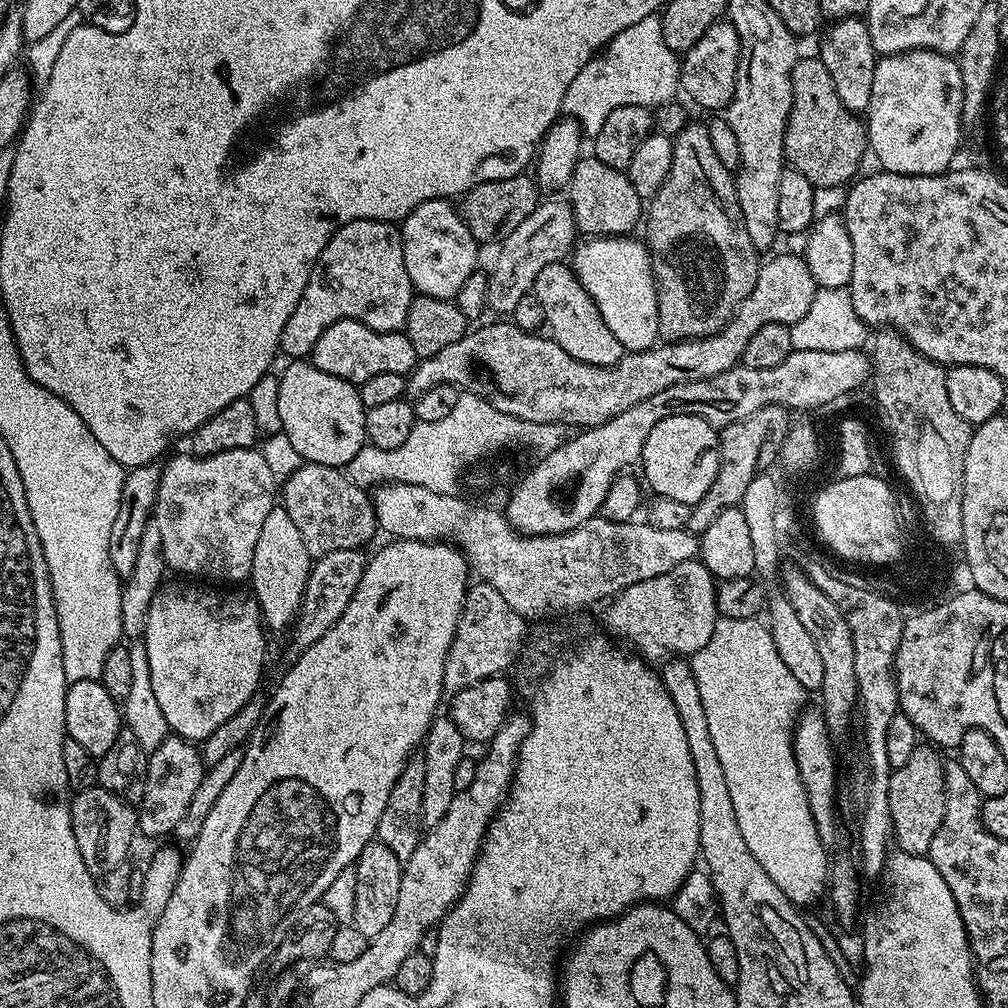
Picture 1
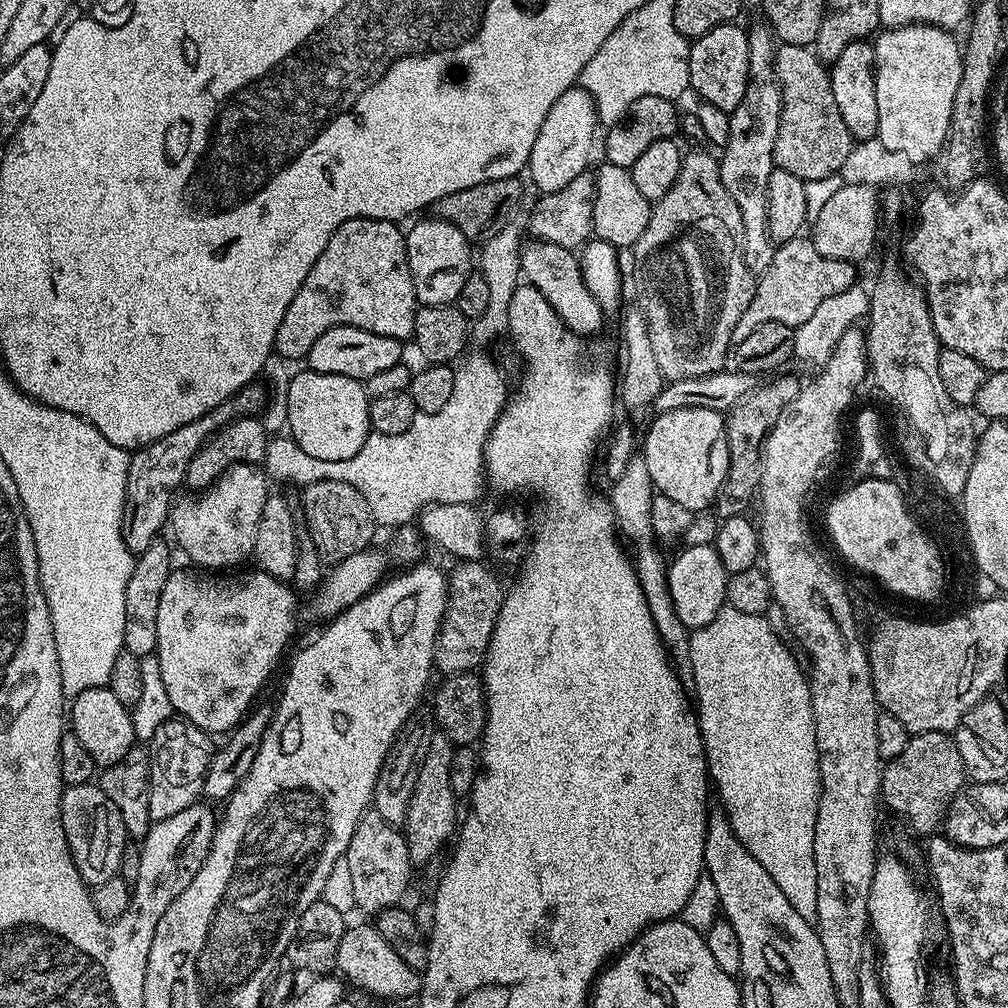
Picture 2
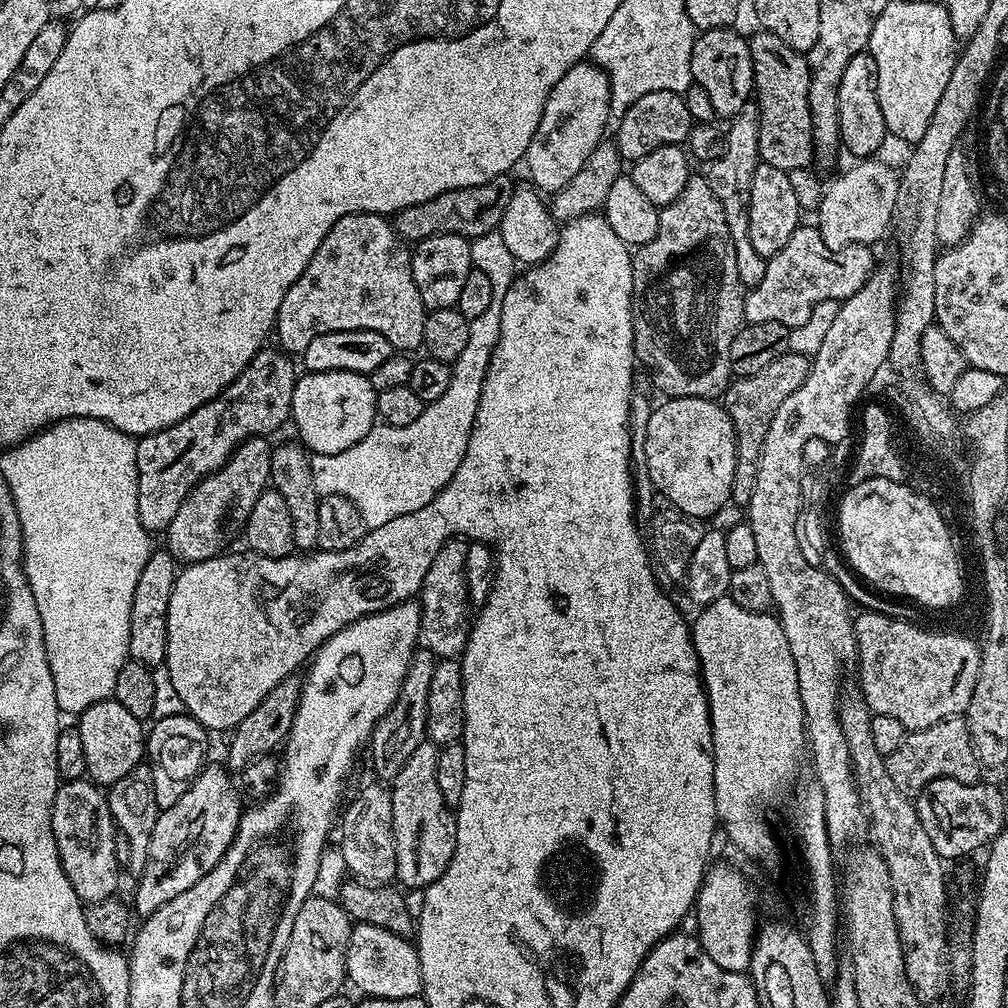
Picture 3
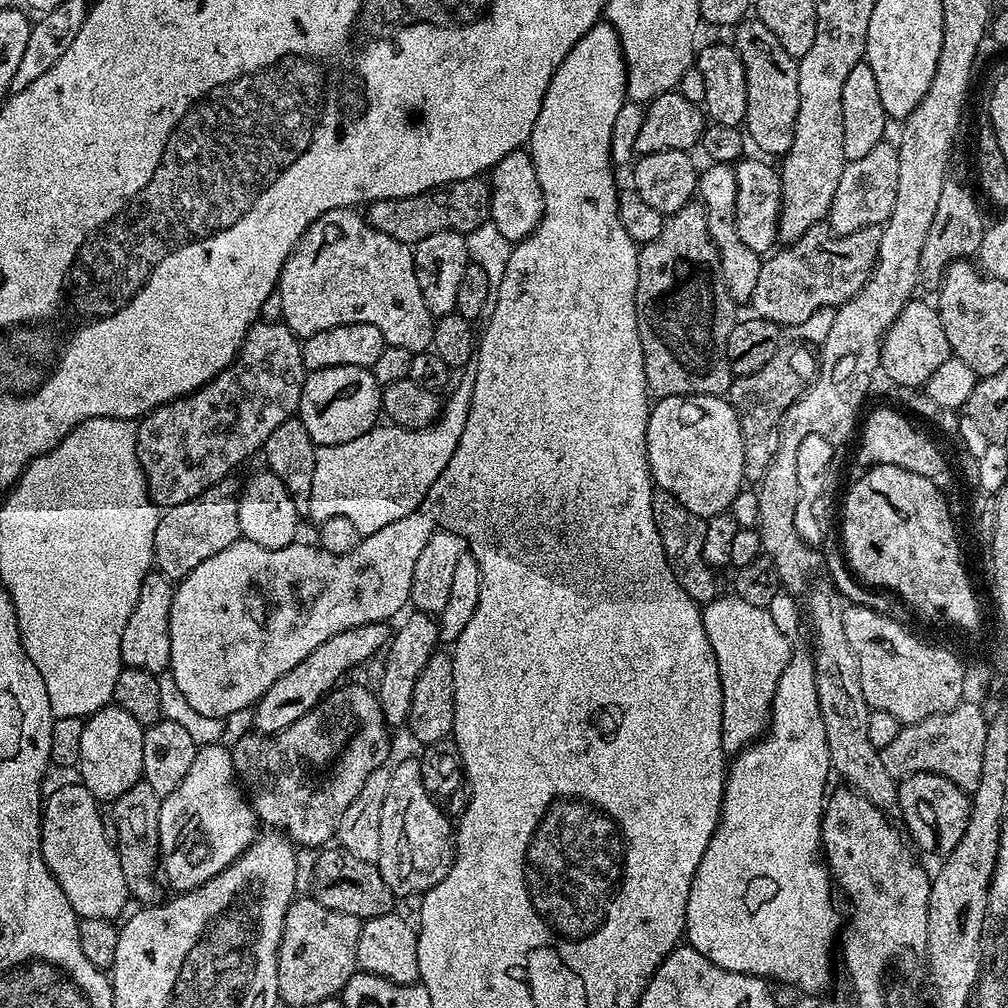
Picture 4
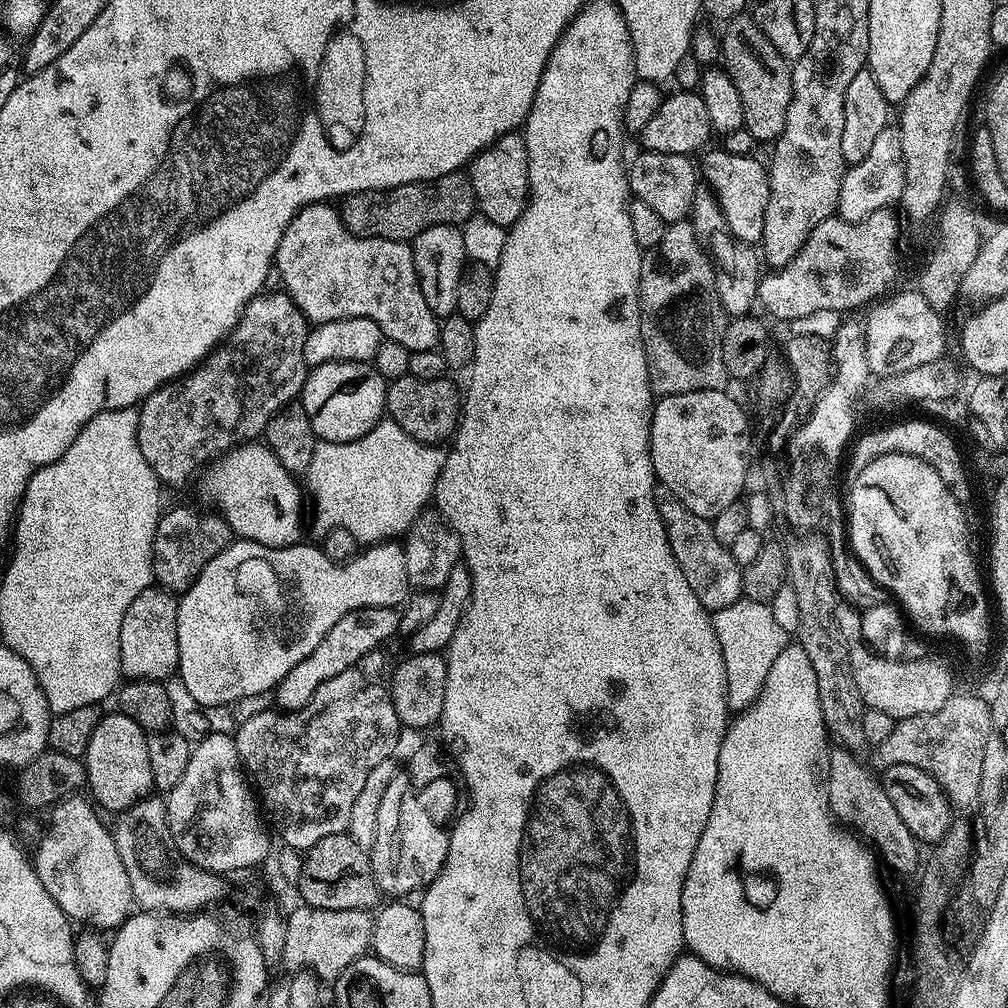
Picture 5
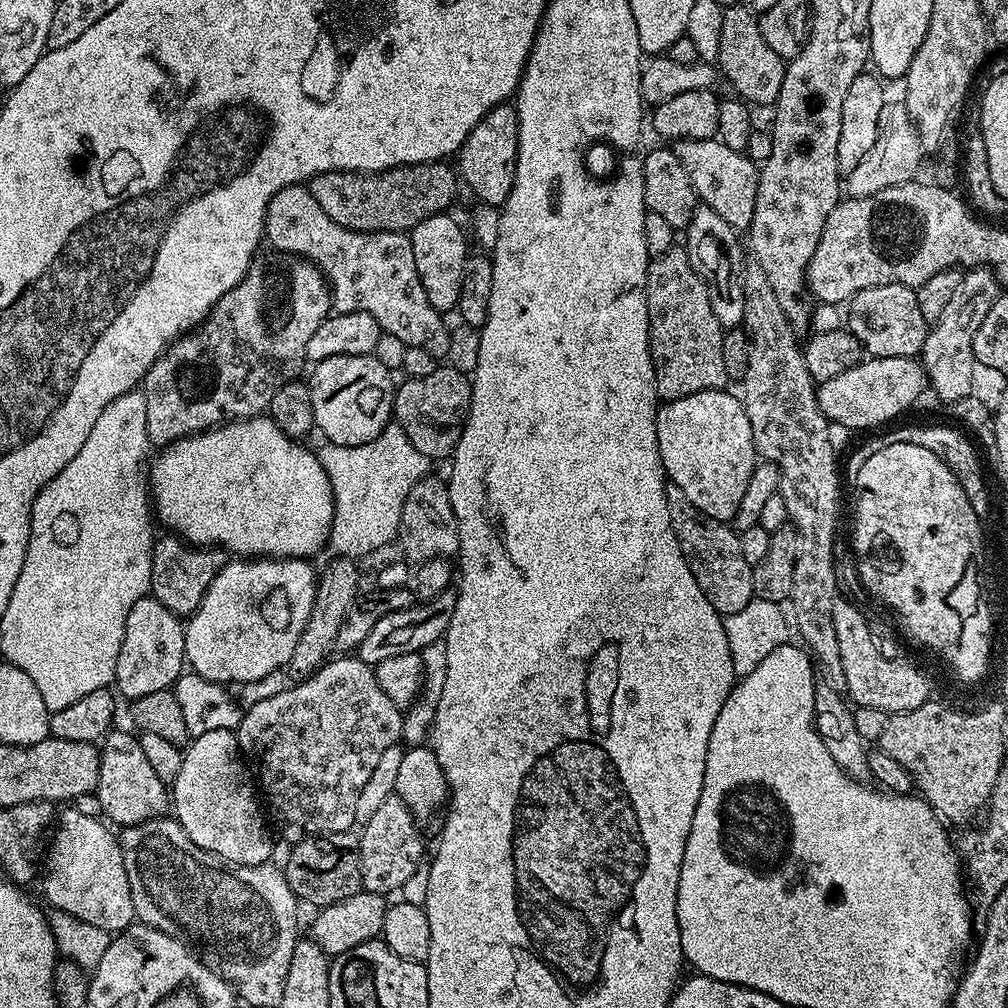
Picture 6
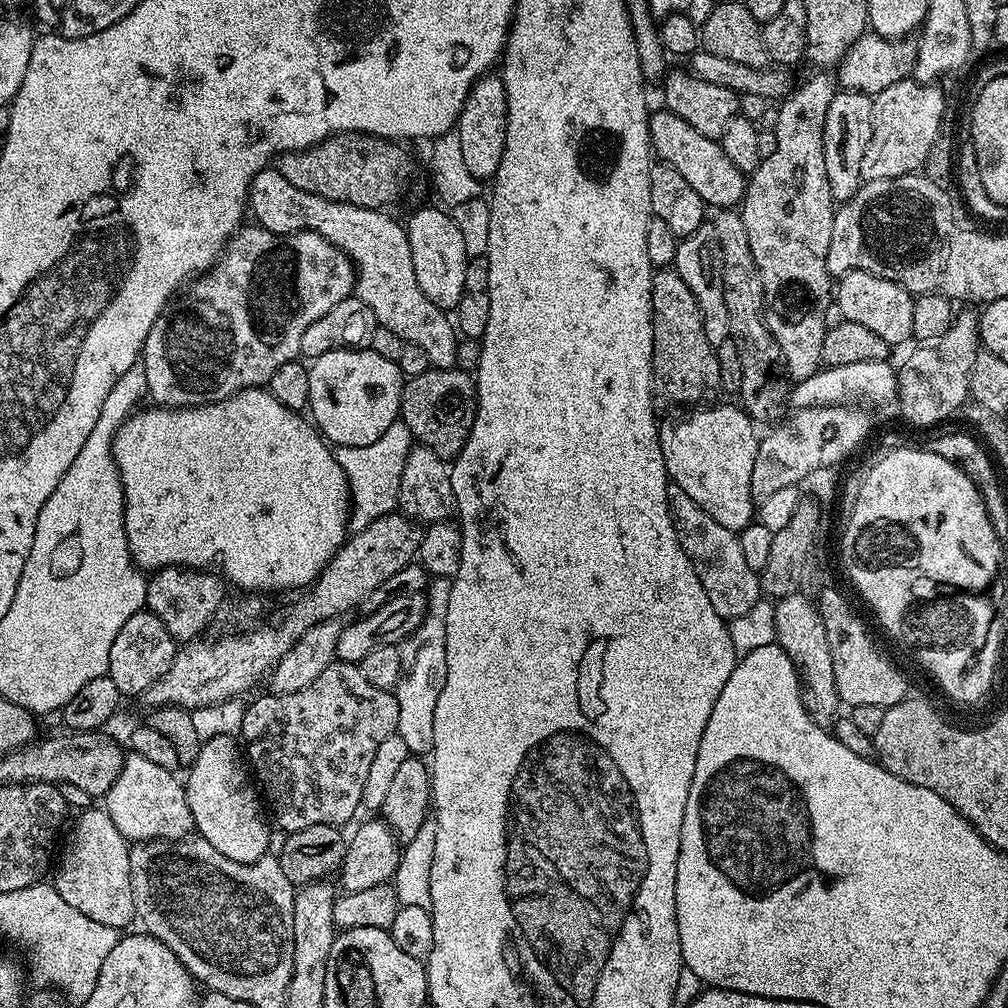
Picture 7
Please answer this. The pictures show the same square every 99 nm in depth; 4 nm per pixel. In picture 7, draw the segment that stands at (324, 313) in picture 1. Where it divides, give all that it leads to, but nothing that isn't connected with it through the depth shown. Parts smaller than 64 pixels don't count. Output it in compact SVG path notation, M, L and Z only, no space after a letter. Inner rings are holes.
M269 166L261 170L254 179L252 179L252 185L248 188L248 204L250 205L250 212L254 215L255 223L260 227L270 230L275 236L295 236L297 232L316 232L322 238L326 238L330 243L341 248L344 253L352 260L352 263L356 265L356 287L354 294L362 302L366 302L366 306L370 306L370 310L374 310L374 318L377 325L386 330L394 330L394 334L398 334L398 338L402 338L405 344L413 344L419 346L419 348L426 354L429 365L433 368L454 368L456 367L456 345L458 343L458 332L454 327L453 321L448 320L446 317L445 309L434 306L434 302L430 302L430 298L426 298L426 294L422 294L422 286L418 286L418 278L414 275L414 262L410 258L410 242L408 241L408 234L403 223L400 224L394 217L388 216L387 211L379 208L363 208L362 206L354 206L353 204L347 204L346 202L334 202L333 200L327 200L322 198L318 194L310 194L306 190L298 190L298 186L294 186L290 182L286 182L286 178L282 178L282 174L276 171L275 167Z

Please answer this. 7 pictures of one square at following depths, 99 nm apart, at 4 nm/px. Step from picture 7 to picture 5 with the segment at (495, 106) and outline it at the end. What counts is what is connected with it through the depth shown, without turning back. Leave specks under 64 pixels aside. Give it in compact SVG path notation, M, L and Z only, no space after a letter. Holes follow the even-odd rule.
M519 131L507 132L472 157L466 168L468 181L476 195L478 212L506 230L511 228L528 205L528 151Z

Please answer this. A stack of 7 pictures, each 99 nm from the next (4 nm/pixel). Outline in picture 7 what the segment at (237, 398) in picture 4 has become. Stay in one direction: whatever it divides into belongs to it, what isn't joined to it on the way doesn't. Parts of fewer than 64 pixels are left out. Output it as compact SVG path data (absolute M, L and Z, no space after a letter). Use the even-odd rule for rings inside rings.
M255 222L249 224L249 228L241 226L236 229L236 233L224 245L224 251L220 253L216 263L199 278L193 279L160 313L154 326L150 326L150 334L146 334L144 343L142 363L146 370L148 396L156 399L153 401L157 405L165 408L190 408L197 404L213 404L230 398L234 393L241 392L243 388L258 388L267 385L280 366L300 356L302 334L306 334L306 326L318 322L322 314L338 306L338 302L342 302L347 296L353 295L356 287L356 265L341 248L336 247L316 232L297 232L295 236L275 236L273 232L260 227Z

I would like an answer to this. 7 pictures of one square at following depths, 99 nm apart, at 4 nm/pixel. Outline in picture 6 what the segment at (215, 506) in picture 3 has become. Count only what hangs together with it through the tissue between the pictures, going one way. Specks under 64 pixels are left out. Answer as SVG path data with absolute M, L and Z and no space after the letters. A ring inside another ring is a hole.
M164 534L152 545L152 586L150 595L166 610L187 618L198 610L210 582L224 569L229 553L219 546L193 546L175 534Z

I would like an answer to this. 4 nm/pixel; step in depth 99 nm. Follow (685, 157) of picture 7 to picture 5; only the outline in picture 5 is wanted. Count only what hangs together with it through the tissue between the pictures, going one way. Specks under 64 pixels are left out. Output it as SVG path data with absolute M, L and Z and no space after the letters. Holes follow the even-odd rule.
M723 150L707 152L699 157L701 160L698 160L698 172L703 183L715 194L718 206L732 231L732 237L742 244L759 245L762 222L766 222L766 202L770 198L767 167L763 163L760 165L755 155L739 156Z

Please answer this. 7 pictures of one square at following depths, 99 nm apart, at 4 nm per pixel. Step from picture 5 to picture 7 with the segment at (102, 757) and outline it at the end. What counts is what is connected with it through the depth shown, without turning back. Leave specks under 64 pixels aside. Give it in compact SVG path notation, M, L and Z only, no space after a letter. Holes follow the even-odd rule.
M129 751L124 758L122 774L102 798L103 807L128 842L141 840L182 840L193 835L196 823L190 814L188 793L176 772L162 770L142 754Z

